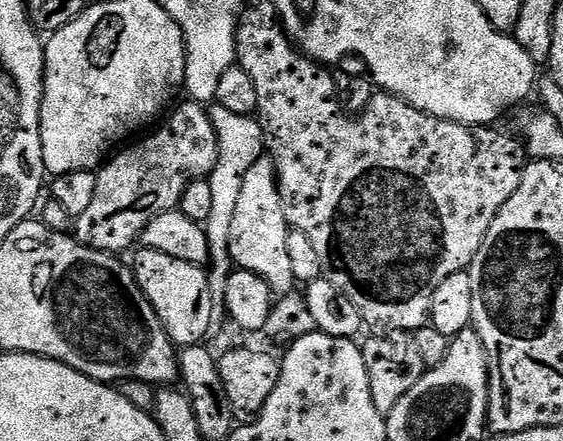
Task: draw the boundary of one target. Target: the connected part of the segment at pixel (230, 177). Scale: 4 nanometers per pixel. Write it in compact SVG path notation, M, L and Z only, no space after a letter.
M214 104L209 112L212 124L215 125L219 153L216 167L208 178L214 198L213 208L203 226L208 237L209 288L214 306L219 307L225 302L227 281L235 269L233 258L230 256L230 231L232 218L235 217L236 202L239 201L239 192L243 185L243 177L251 169L251 165L257 163L264 156L267 148L264 126L256 118L233 113L217 104Z

